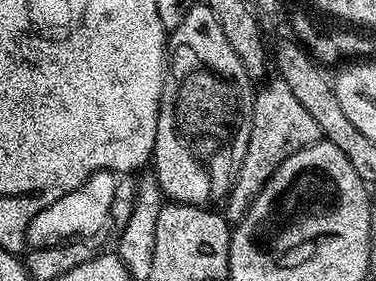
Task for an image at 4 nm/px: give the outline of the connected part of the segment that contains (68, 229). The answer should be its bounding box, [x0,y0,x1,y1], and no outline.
[26,169,118,248]

